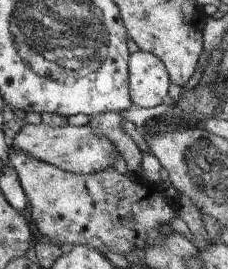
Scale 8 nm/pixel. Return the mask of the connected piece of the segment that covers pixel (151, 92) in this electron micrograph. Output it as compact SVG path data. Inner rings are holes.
M150 52L128 55L128 92L132 104L141 108L157 106L168 99L169 79L163 63Z

